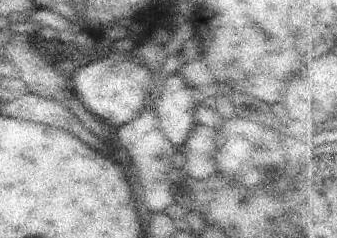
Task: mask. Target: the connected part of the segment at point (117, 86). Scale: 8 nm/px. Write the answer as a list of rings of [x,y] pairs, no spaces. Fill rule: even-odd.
[[[116,55],[99,57],[94,63],[85,65],[76,73],[73,84],[73,90],[84,107],[113,131],[138,118],[151,101],[151,97],[156,94],[148,67]]]

